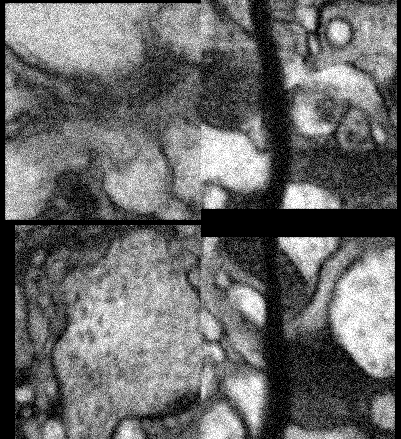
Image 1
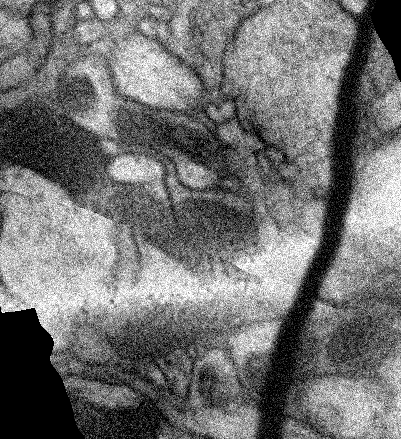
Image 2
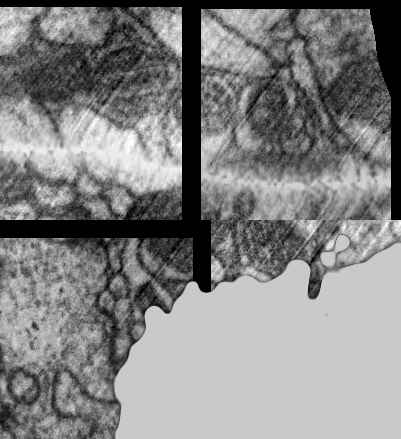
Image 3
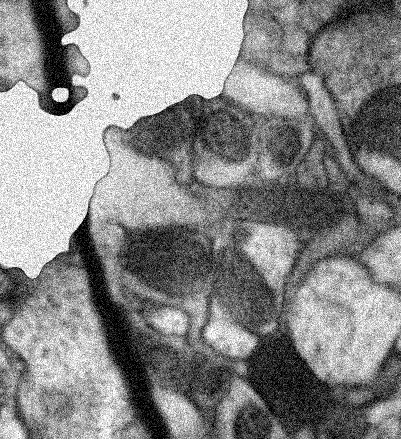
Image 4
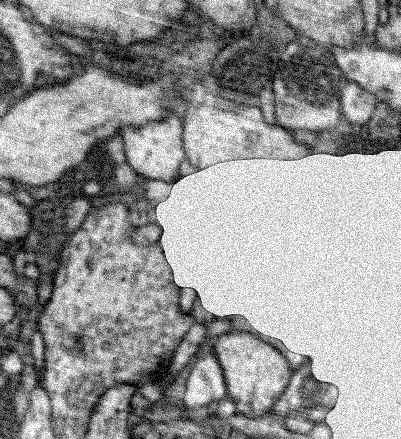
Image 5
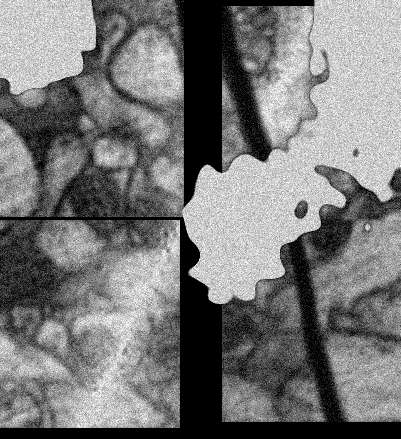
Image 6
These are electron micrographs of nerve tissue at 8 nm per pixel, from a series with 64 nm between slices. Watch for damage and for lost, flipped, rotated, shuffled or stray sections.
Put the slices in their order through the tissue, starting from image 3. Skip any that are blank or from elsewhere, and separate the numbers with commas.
3, 4, 2, 1, 5, 6

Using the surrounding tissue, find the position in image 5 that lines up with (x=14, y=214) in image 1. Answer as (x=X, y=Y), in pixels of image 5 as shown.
(x=34, y=172)

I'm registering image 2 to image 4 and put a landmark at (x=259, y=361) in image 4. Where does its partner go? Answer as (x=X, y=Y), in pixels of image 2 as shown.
(x=99, y=161)

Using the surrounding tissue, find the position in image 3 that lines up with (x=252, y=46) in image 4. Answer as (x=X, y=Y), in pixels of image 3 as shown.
(x=236, y=14)

